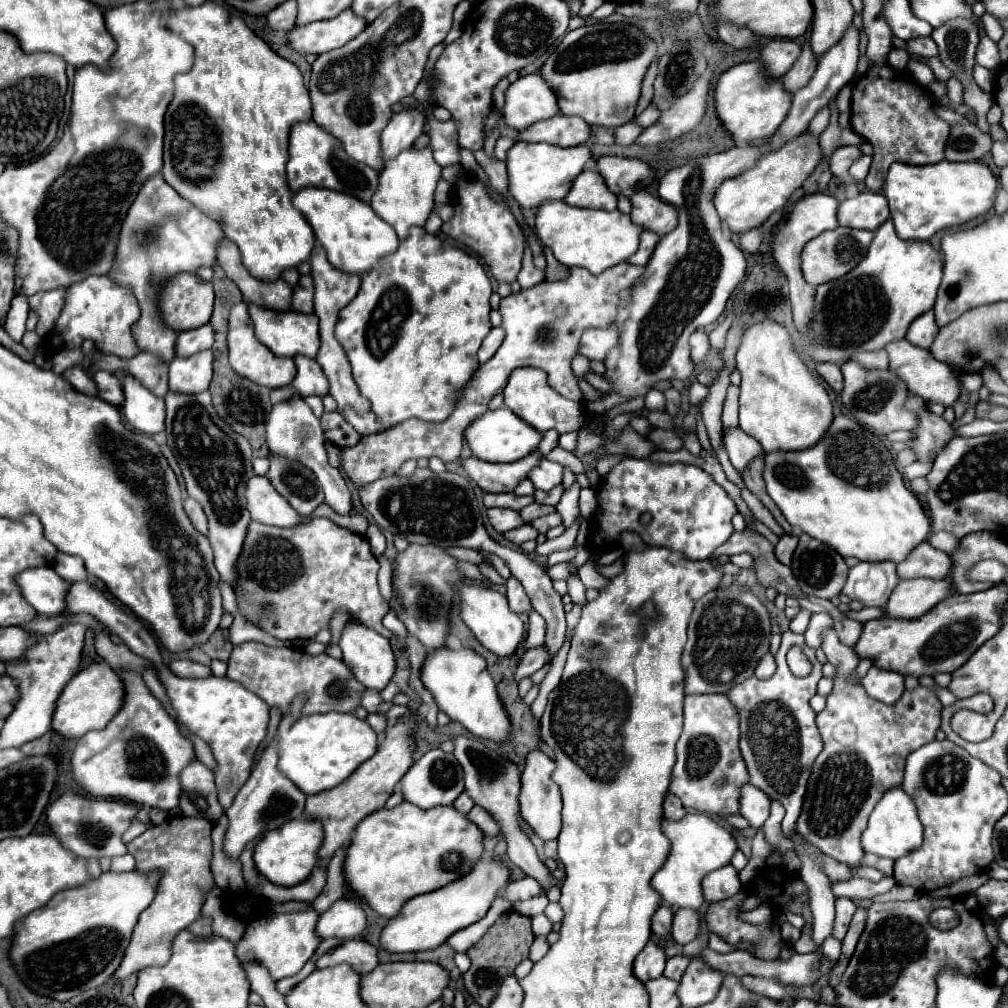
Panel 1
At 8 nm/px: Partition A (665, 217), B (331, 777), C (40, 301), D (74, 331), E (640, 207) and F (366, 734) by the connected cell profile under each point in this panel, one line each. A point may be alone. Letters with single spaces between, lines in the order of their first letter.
A E
B F
C
D

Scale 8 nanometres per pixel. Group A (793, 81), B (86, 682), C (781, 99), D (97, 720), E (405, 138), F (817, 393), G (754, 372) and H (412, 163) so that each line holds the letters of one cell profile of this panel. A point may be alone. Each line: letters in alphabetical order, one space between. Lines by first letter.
A
B D
C
E
F G
H

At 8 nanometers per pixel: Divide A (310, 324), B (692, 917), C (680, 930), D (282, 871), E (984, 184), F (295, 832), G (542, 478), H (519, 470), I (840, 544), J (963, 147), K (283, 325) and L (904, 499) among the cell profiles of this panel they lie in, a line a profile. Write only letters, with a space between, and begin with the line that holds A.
A K
B C
D F
E
G
H
I L
J

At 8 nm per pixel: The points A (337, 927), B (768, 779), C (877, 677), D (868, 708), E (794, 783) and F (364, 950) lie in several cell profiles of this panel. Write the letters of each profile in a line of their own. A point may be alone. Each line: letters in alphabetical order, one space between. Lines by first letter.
A
B E
C
D
F

